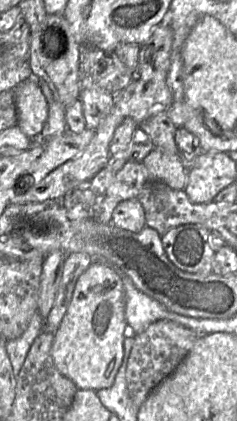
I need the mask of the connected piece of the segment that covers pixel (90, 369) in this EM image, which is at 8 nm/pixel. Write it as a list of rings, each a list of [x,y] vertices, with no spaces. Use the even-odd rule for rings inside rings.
[[[92,262],[76,282],[70,304],[51,347],[56,369],[70,379],[77,389],[98,391],[113,385],[124,355],[123,339],[127,325],[124,309],[124,287],[118,274],[102,263]]]

